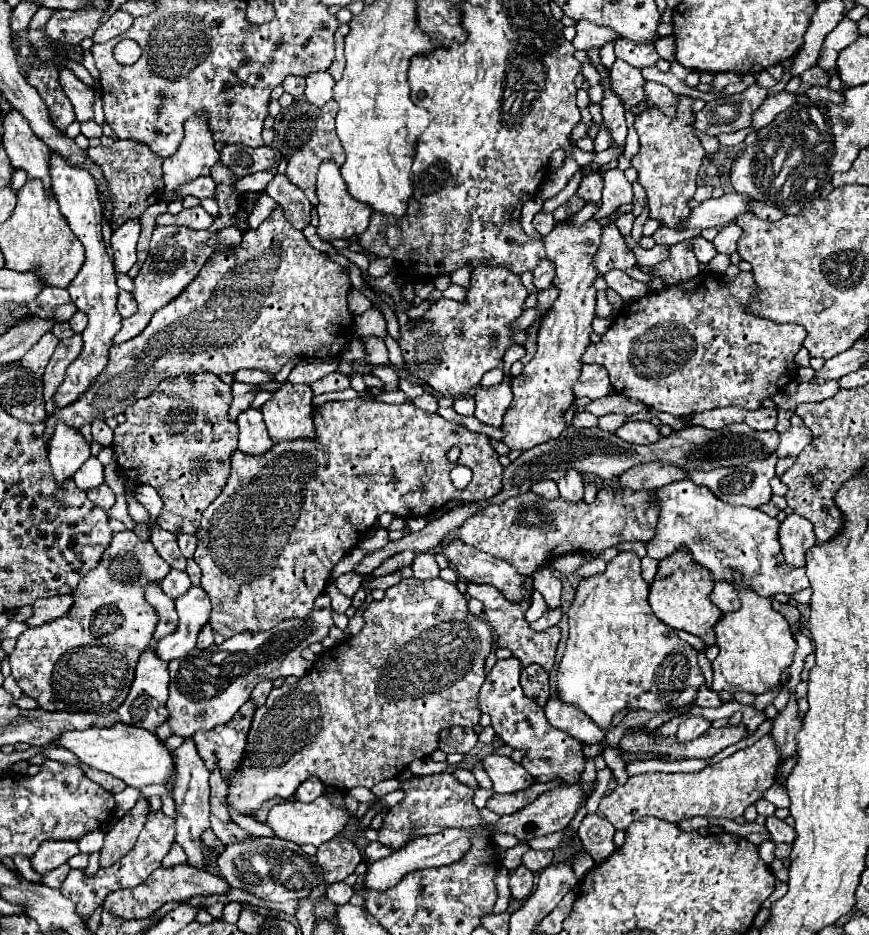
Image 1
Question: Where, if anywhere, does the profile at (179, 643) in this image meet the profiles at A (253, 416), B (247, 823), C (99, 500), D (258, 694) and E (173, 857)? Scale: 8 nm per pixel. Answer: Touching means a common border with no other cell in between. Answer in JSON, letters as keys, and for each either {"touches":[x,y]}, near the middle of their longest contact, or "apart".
{"A":"apart","B":"apart","C":"apart","D":"apart","E":"apart"}

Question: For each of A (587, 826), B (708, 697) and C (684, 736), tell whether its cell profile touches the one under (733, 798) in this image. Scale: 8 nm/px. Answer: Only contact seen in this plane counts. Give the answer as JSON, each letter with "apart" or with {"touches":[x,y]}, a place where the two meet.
{"A":{"touches":[607,820]},"B":"apart","C":"apart"}

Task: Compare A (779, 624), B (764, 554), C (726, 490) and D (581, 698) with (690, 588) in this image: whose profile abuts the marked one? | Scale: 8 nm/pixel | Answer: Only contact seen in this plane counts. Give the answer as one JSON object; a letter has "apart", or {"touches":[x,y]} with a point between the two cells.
{"A":{"touches":[714,626]},"B":{"touches":[693,558]},"C":"apart","D":{"touches":[654,612]}}

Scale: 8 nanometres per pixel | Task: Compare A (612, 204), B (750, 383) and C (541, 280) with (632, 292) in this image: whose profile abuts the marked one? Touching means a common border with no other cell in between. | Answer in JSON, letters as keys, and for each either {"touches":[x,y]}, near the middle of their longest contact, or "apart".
{"A":"apart","B":{"touches":[637,299]},"C":"apart"}

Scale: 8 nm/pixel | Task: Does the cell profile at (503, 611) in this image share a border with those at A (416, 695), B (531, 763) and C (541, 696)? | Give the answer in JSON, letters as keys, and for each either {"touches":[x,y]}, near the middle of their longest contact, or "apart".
{"A":{"touches":[491,629]},"B":{"touches":[518,660]},"C":{"touches":[537,663]}}

